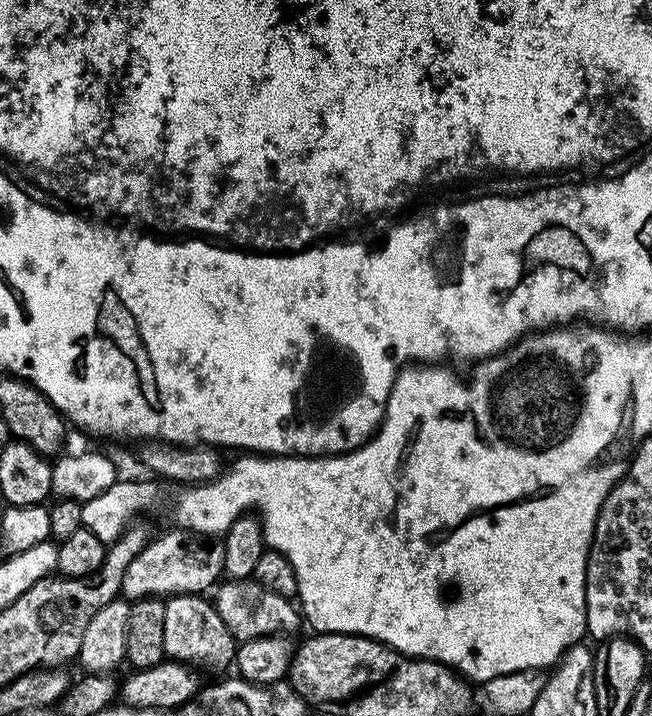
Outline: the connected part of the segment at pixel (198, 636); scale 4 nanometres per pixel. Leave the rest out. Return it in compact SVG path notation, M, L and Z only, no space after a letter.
M187 592L176 594L164 600L166 606L164 654L167 659L180 664L195 666L197 669L224 668L236 658L235 636L230 634L222 614L218 614L215 603L207 595Z

